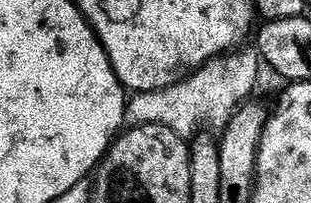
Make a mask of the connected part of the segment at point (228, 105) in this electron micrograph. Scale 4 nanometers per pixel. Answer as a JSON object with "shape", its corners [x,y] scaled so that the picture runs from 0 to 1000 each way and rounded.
{"shape":[[[711,271],[675,291],[672,305],[633,335],[608,379],[588,384],[521,443],[457,448],[428,463],[405,522],[408,601],[434,621],[450,611],[521,611],[595,685],[621,680],[633,655],[643,655],[630,645],[650,635],[691,645],[691,660],[707,665],[723,645],[765,527],[807,473],[801,463],[817,438],[817,419],[797,374],[765,374],[765,320],[740,281],[733,271]]]}

